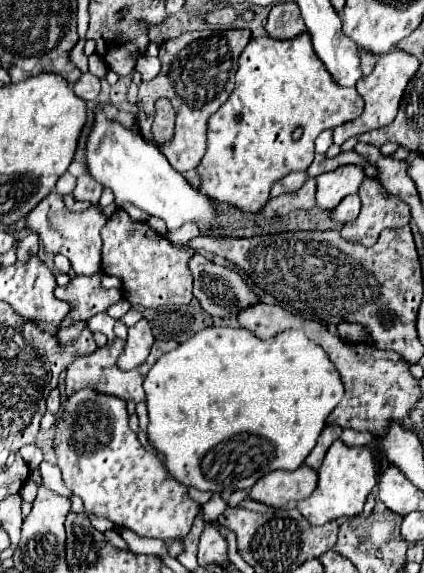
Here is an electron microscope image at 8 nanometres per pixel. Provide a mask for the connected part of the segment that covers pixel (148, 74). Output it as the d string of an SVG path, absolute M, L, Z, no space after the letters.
M144 54L137 58L135 68L141 73L142 81L150 81L158 75L161 63L158 57Z

